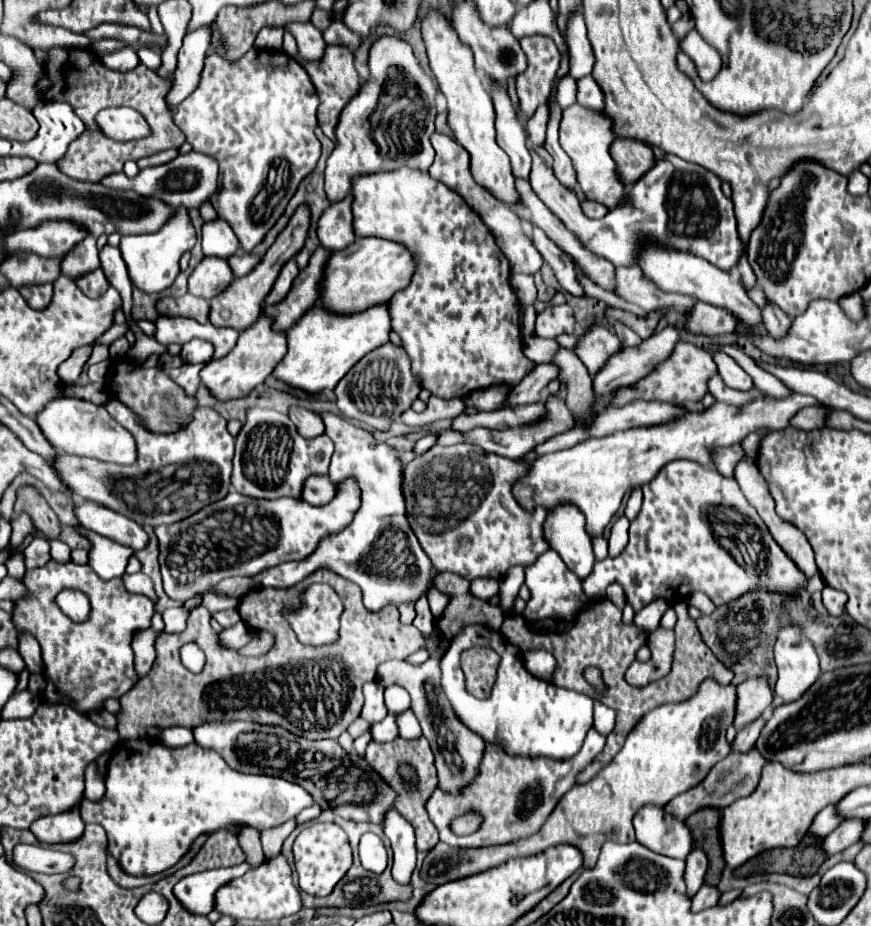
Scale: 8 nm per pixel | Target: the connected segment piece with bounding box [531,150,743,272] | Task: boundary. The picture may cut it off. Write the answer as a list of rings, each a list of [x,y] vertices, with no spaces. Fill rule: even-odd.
[[[531,150],[531,156],[531,186],[537,196],[591,252],[597,252],[597,256],[607,258],[615,266],[637,264],[641,240],[651,236],[669,248],[693,252],[725,272],[739,262],[743,242],[737,234],[733,202],[721,192],[721,180],[709,170],[667,154],[659,158],[655,166],[635,182],[635,186],[631,186],[629,204],[607,212],[601,220],[591,220],[581,212],[575,192],[561,186],[561,182],[553,176],[551,166],[547,166],[535,150]]]

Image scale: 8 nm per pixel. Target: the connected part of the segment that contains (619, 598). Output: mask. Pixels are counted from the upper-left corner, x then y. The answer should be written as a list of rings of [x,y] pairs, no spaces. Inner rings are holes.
[[[611,584],[611,586],[607,588],[607,598],[609,598],[615,606],[619,606],[619,608],[625,606],[625,594],[623,594],[623,588],[621,588],[619,584]]]

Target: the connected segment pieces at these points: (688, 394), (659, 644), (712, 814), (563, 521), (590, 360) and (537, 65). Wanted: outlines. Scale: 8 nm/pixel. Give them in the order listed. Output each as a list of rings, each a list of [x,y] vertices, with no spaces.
[[[679,341],[671,358],[659,364],[651,376],[645,376],[631,388],[621,388],[611,402],[611,406],[623,406],[633,400],[661,400],[661,402],[685,402],[685,400],[695,400],[699,402],[707,394],[707,380],[718,374],[717,366],[713,360],[712,354],[707,350],[685,341]]]
[[[659,626],[657,632],[653,632],[647,640],[647,646],[651,648],[651,660],[649,662],[633,662],[629,670],[625,672],[627,682],[655,682],[661,676],[665,676],[671,670],[671,658],[673,658],[673,630]]]
[[[701,808],[689,816],[689,826],[695,836],[695,846],[705,848],[709,856],[709,870],[705,884],[717,884],[725,870],[725,858],[721,856],[721,840],[717,840],[717,824],[721,824],[721,810]]]
[[[559,504],[547,514],[543,528],[545,542],[561,554],[561,560],[579,576],[585,578],[593,570],[595,556],[591,536],[585,530],[585,516],[575,504]]]
[[[593,326],[577,344],[575,354],[579,356],[579,360],[585,364],[585,368],[589,370],[591,376],[595,376],[605,364],[607,360],[617,354],[623,348],[621,340],[617,338],[617,334],[613,334],[607,328],[601,326]]]
[[[547,36],[521,38],[521,48],[529,58],[529,68],[515,82],[521,112],[531,118],[537,106],[547,104],[551,84],[559,70],[559,50]]]

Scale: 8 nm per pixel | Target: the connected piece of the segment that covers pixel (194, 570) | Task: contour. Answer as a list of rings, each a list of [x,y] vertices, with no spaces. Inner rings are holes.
[[[349,478],[339,486],[337,496],[325,506],[311,506],[299,498],[255,500],[231,490],[223,500],[201,508],[177,524],[157,526],[165,592],[173,600],[183,602],[183,590],[193,590],[193,580],[221,580],[231,566],[259,572],[309,556],[325,536],[341,532],[360,507],[361,490],[357,482]],[[173,558],[179,560],[175,562]]]

